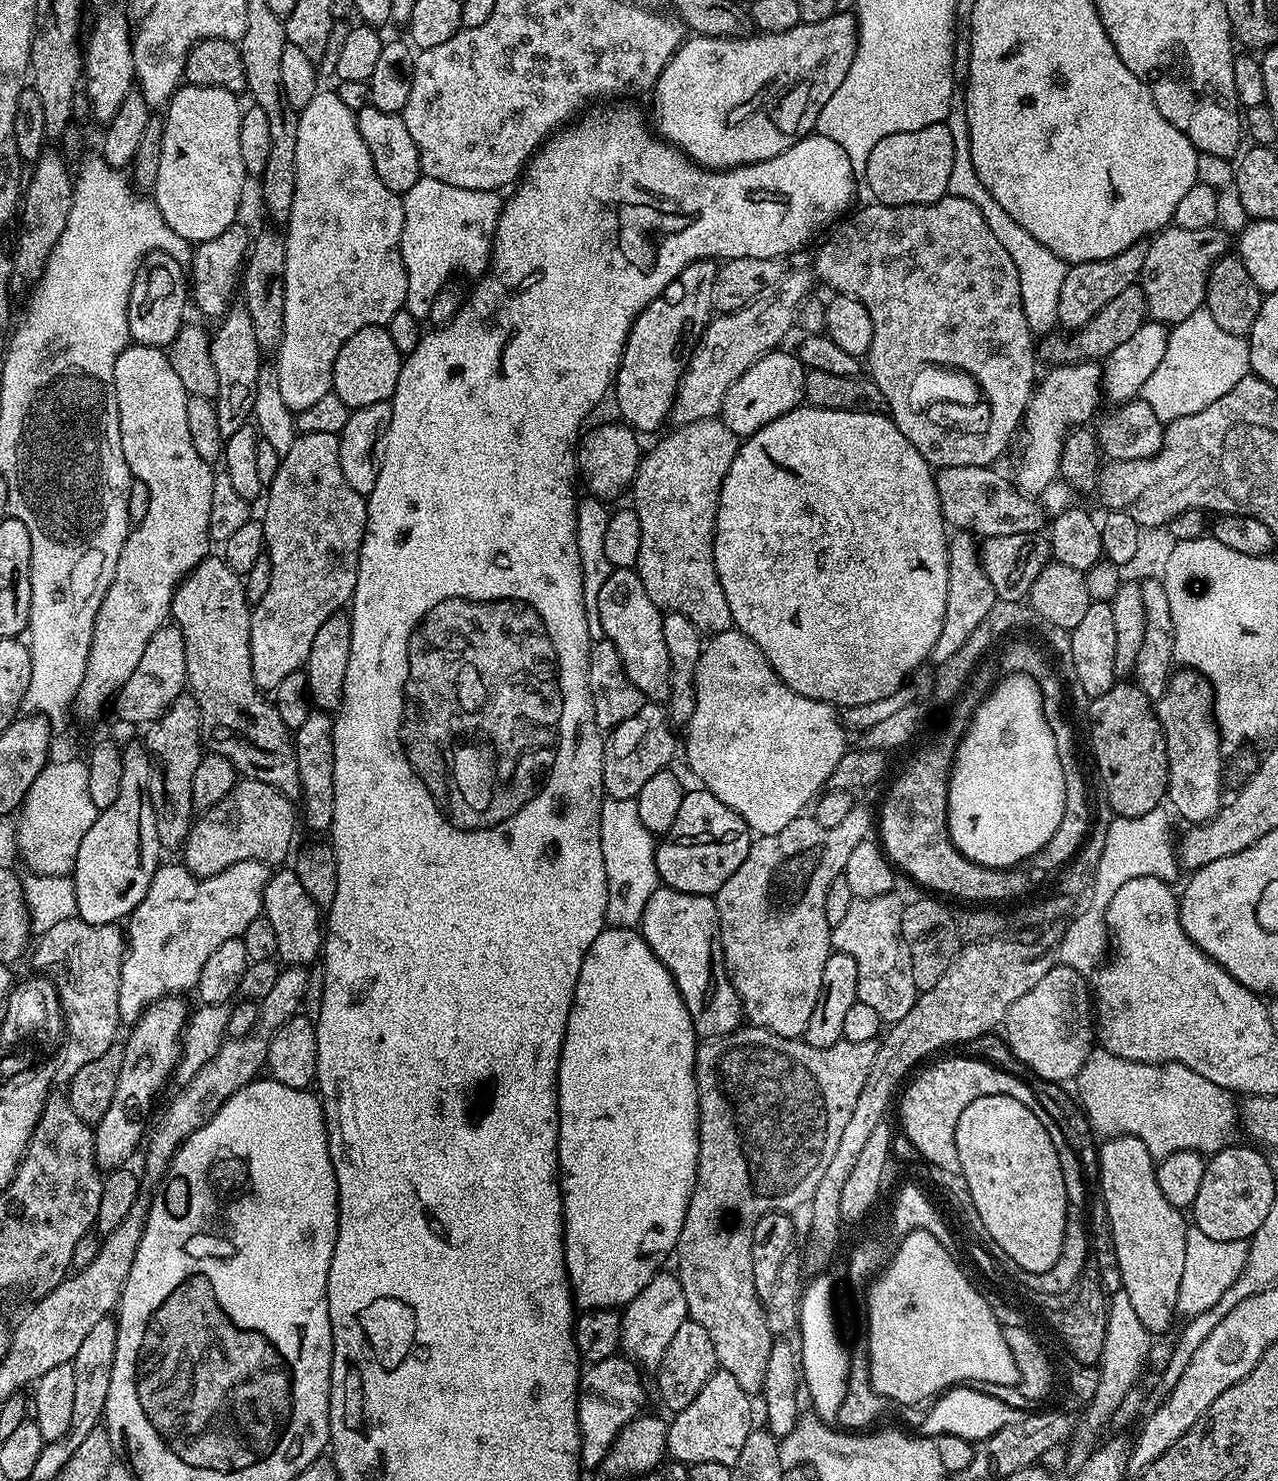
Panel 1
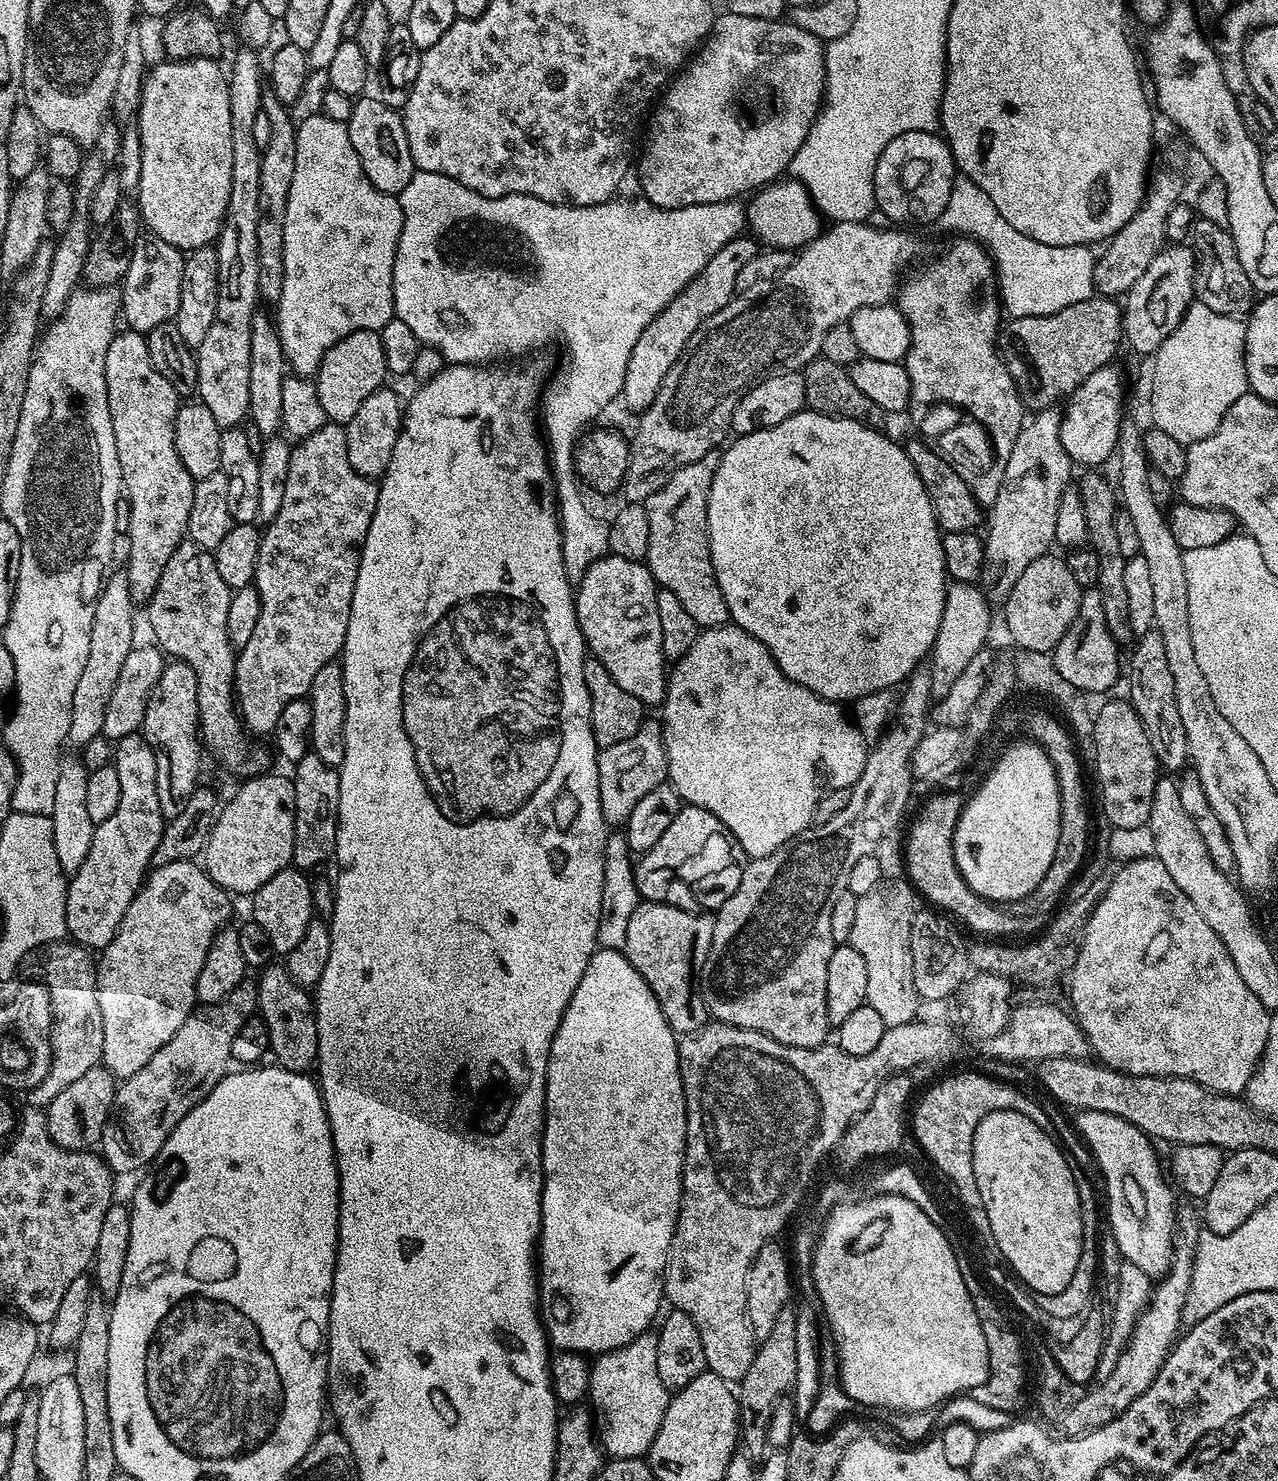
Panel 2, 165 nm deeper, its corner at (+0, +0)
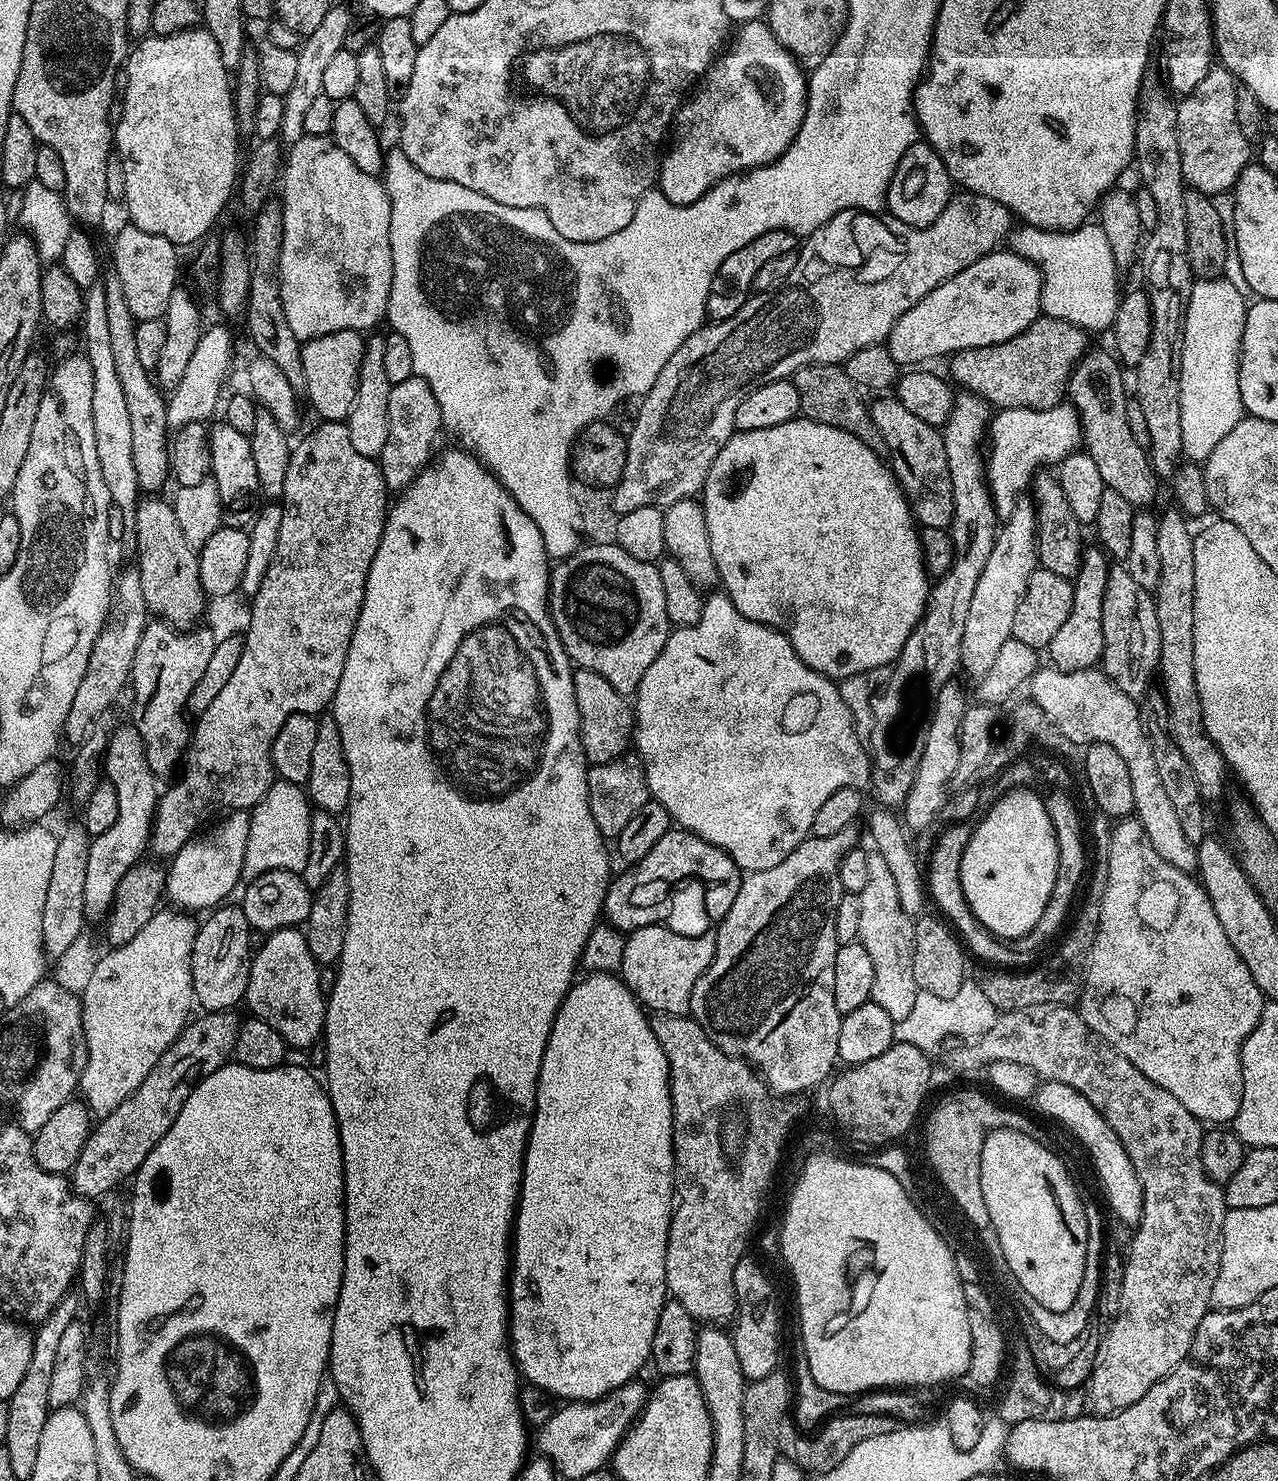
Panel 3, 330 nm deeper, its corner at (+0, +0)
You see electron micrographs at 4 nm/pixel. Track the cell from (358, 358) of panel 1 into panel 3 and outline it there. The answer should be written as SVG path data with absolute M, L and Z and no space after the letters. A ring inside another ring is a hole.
M355 328L338 330L334 334L305 340L302 344L303 391L321 421L347 421L354 394L358 390L358 370L362 366L365 337Z

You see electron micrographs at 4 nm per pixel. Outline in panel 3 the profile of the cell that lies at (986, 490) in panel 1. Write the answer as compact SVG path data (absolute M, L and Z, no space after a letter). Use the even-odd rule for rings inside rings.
M884 394L871 401L874 426L886 442L886 456L900 489L908 500L912 518L920 528L951 529L954 518L954 486L950 486L950 470L946 462L943 439L929 429L922 418L916 417L895 395Z

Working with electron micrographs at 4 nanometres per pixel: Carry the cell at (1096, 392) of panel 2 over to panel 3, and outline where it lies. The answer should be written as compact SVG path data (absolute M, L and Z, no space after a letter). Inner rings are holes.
M1061 402L1046 410L999 409L991 417L986 433L986 475L997 517L1006 518L1010 510L1014 510L1014 506L1029 489L1037 469L1050 466L1046 464L1059 465L1071 452L1077 451L1081 444L1080 415L1071 403Z

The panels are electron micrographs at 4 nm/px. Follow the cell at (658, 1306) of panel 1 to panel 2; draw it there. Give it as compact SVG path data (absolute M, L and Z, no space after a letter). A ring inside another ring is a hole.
M647 1331L638 1338L634 1338L634 1342L618 1350L599 1353L591 1361L591 1366L587 1399L592 1400L591 1407L599 1423L600 1420L604 1423L604 1429L599 1429L598 1432L598 1440L603 1451L609 1457L618 1460L634 1460L643 1457L658 1434L658 1426L662 1426L662 1418L666 1414L670 1399L670 1389L662 1382L662 1378L658 1378L658 1342L655 1335Z

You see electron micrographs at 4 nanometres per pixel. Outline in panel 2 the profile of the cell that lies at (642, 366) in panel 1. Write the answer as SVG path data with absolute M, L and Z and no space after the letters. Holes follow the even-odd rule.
M741 234L735 236L696 277L689 282L673 300L666 305L642 330L638 342L634 342L634 350L630 350L630 360L626 362L626 376L622 382L620 396L624 404L633 414L645 412L658 398L658 390L666 378L666 374L672 368L673 362L684 355L690 338L698 331L700 325L706 323L718 310L722 310L737 295L736 279L738 270L750 258L754 258L758 251L758 244L751 235Z

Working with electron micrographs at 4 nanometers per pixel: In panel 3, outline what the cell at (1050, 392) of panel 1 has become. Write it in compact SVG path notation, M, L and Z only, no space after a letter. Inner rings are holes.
M1022 498L999 525L994 550L990 550L990 558L978 578L978 587L974 589L974 598L970 601L970 615L966 618L966 634L962 638L960 651L960 668L966 675L973 678L983 676L994 658L998 658L1002 642L1013 639L1011 627L1014 614L1037 567L1036 510L1031 499Z

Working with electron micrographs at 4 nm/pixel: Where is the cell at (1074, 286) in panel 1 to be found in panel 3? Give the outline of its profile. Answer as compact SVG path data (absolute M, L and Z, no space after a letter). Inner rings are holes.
M1223 66L1209 68L1206 78L1190 90L1190 94L1182 97L1176 104L1178 118L1178 150L1181 154L1182 174L1185 185L1191 191L1200 192L1204 196L1214 197L1220 192L1235 189L1240 172L1250 163L1254 156L1254 148L1248 145L1248 136L1240 129L1240 120L1236 117L1236 88L1238 81L1232 71Z

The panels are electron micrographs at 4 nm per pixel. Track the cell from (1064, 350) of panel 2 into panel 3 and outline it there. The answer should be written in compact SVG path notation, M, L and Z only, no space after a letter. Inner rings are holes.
M1043 314L1022 334L994 346L982 346L955 353L951 357L951 379L989 405L1001 408L1046 410L1065 399L1072 370L1089 351L1089 333L1065 320Z

